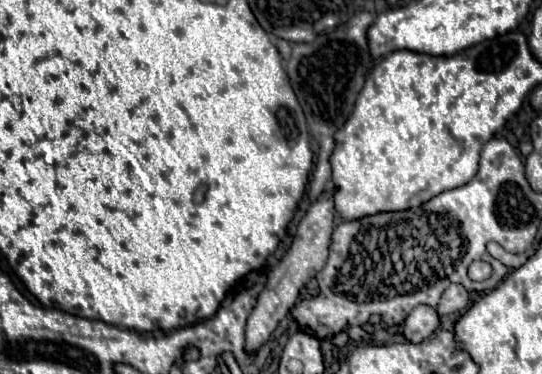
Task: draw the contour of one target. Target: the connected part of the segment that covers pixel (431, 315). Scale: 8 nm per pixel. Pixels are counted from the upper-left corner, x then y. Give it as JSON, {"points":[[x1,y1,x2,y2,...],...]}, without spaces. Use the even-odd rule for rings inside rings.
{"points":[[419,304,405,320,405,338,411,342,421,342,429,338,439,326,439,314,433,306]]}

